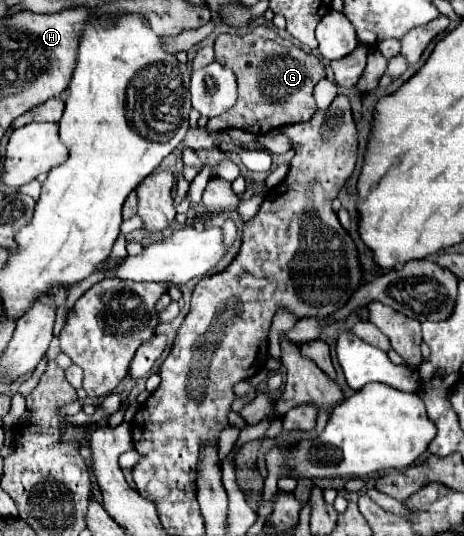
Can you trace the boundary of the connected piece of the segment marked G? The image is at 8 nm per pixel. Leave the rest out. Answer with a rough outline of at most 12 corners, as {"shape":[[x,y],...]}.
{"shape":[[257,26],[221,34],[215,60],[239,98],[209,132],[261,136],[307,122],[317,56]]}

